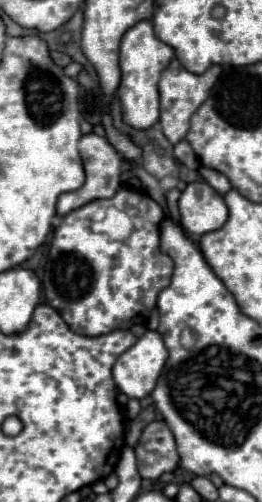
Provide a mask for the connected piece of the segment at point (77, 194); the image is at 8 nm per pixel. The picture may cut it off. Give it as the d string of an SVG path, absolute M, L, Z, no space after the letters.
M90 133L90 135L84 135L80 139L80 157L82 157L82 165L84 165L84 171L86 171L86 183L76 189L76 191L70 191L70 193L62 193L58 197L58 203L56 203L56 213L60 217L64 217L66 213L94 201L94 199L102 199L102 197L114 197L114 193L122 187L122 161L120 161L120 155L118 151L100 135L96 133Z

